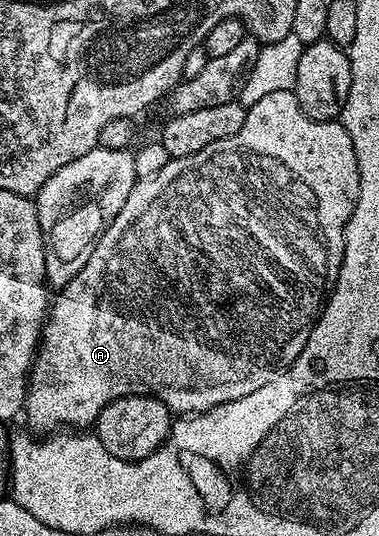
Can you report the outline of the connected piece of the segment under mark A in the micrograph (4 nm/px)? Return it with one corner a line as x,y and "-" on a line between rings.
292,91
263,95
259,103
246,108
243,127
239,127
235,135
219,139
219,143
195,151
195,155
172,158
163,171
140,178
131,195
127,195
127,203
123,203
101,234
95,251
91,251
91,259
83,263
83,271
52,298
45,327
41,330
41,344
29,370
29,387
25,390
23,417
29,420
28,428
49,435
62,427
89,427
107,403
131,395
159,399
173,415
205,413
211,407
243,399
243,395
251,395
251,391
259,391
259,387
271,383
275,374
287,369
299,351
303,351
337,281
345,250
345,228
351,211
357,206
360,182
355,147
340,120
311,119
301,110
297,94

